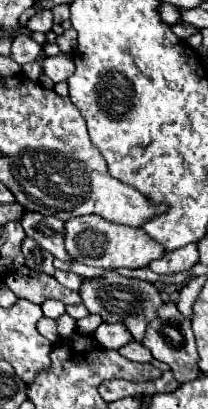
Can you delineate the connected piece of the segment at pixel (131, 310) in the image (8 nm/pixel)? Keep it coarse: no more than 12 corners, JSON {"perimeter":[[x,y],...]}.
{"perimeter":[[106,270],[84,278],[80,296],[90,314],[122,322],[136,342],[160,290]]}

